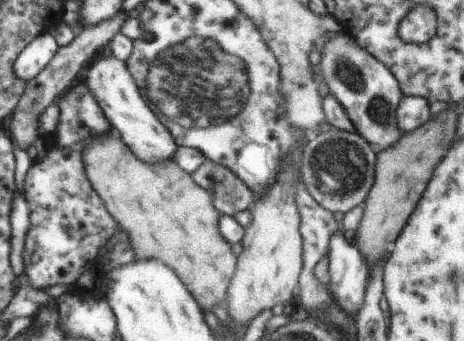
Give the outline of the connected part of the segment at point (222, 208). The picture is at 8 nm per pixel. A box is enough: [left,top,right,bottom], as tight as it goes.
[191,159,255,217]

